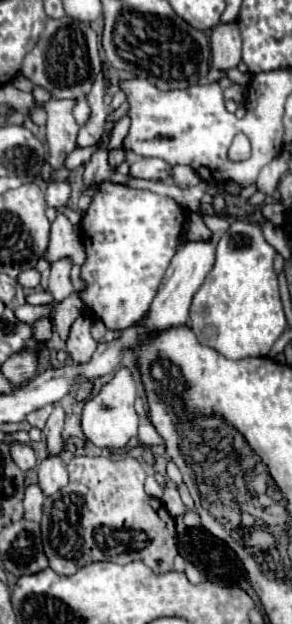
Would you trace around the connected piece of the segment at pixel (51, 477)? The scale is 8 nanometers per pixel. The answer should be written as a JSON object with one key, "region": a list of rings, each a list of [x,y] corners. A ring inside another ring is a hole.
{"region":[[[46,457],[40,463],[38,471],[38,485],[44,495],[54,495],[58,489],[68,485],[68,473],[66,465],[62,463],[60,457]]]}

